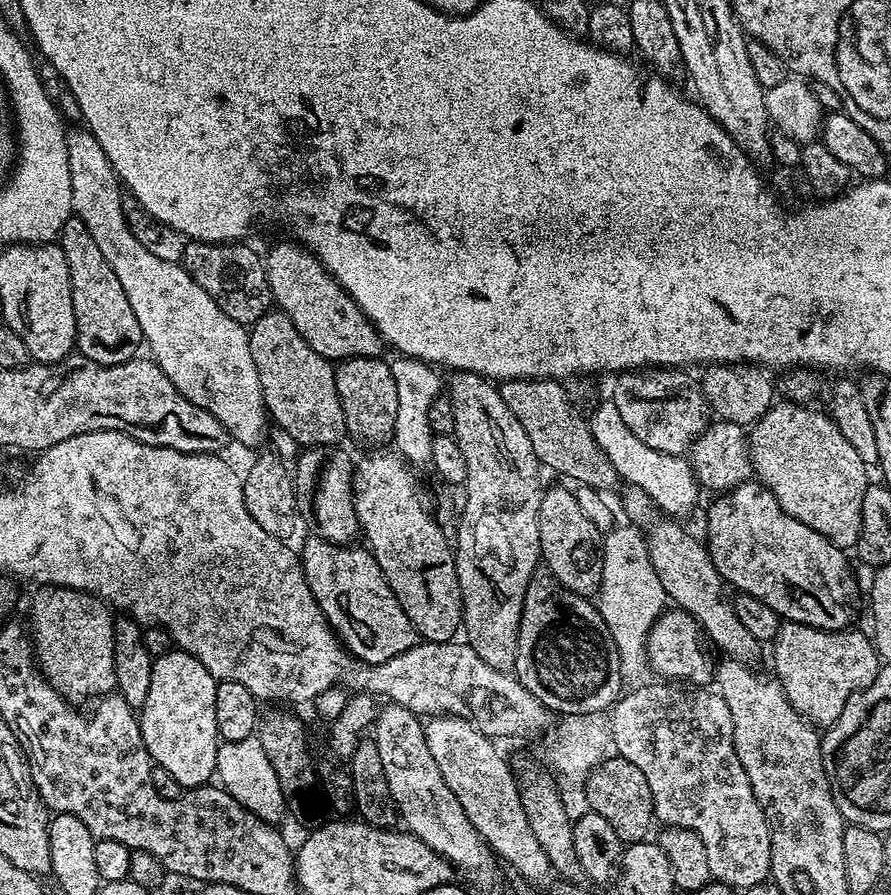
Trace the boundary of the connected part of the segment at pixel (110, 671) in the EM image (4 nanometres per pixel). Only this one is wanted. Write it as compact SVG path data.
M44 586L32 600L32 624L30 635L36 649L36 658L49 684L59 690L65 698L72 696L107 696L116 687L114 678L114 616L109 605L89 592L73 588Z

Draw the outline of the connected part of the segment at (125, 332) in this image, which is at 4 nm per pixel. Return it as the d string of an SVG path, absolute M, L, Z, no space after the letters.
M68 220L66 226L62 226L58 243L70 266L79 355L99 364L121 364L133 359L144 344L144 335L138 326L138 318L134 318L134 310L130 310L130 298L126 298L126 290L122 290L118 274L114 274L114 266L106 262L98 242L94 242L90 230L81 220Z

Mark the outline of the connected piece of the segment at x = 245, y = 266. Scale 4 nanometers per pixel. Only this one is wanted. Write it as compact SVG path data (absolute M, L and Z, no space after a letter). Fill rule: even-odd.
M188 240L184 246L183 266L192 275L194 282L198 282L198 286L202 286L202 290L206 290L206 294L210 294L210 298L214 298L214 302L218 302L218 306L226 314L230 314L230 318L234 318L234 322L245 326L255 324L258 318L262 318L273 307L272 291L268 285L268 269L265 261L252 248L247 248L247 243L233 242L230 244L211 244L210 242L202 242L201 240Z

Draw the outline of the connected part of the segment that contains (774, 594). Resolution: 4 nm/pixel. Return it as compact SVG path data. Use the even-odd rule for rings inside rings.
M755 479L747 480L713 500L716 501L708 508L706 547L725 585L733 584L737 593L766 602L770 610L794 624L820 628L823 632L842 632L853 627L860 588L844 557L847 556L845 549L835 548L829 540L822 538L822 534L818 534L818 530L810 530L810 526L798 522L798 518L790 518L790 514L778 506L778 498L774 498L767 486Z

